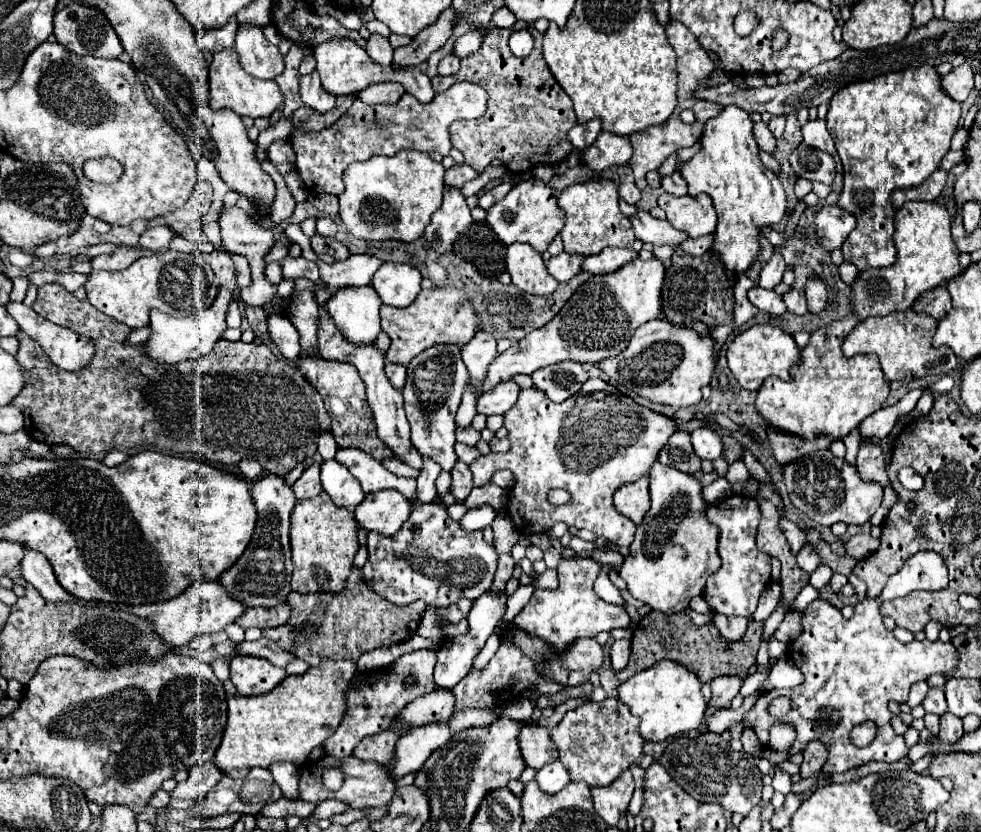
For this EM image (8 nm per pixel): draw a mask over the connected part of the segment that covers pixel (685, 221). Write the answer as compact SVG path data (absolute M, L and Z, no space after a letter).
M664 192L658 198L658 206L666 212L668 222L674 228L688 232L692 238L712 234L716 230L716 210L712 208L710 196L672 196Z

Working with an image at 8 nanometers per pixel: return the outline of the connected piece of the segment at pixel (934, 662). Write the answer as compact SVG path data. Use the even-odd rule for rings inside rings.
M918 552L914 554L900 572L896 572L884 586L882 594L876 598L864 598L854 606L854 616L850 620L846 620L840 610L836 606L832 606L830 602L818 598L814 600L806 612L804 612L804 630L802 634L790 642L788 646L788 654L790 658L798 664L800 672L804 674L804 682L800 686L794 686L790 690L786 690L786 694L792 698L792 710L782 718L782 720L774 720L766 714L766 706L774 700L774 698L758 698L758 702L754 704L754 708L750 710L750 714L746 712L746 720L750 722L750 726L754 728L754 722L790 722L796 730L796 740L790 746L788 754L796 754L800 752L810 740L822 740L828 748L832 748L832 752L836 754L836 772L844 772L848 768L854 766L862 766L866 762L872 760L882 760L882 762L898 762L902 758L906 758L908 754L908 746L904 742L904 736L898 736L892 726L890 726L890 718L892 712L888 710L888 702L896 700L896 702L906 702L908 700L908 690L910 684L918 682L918 680L926 680L930 674L948 674L954 670L956 666L956 648L950 642L930 642L930 640L922 640L922 642L910 642L910 644L902 644L900 640L896 640L896 636L884 628L882 624L882 614L880 614L880 604L884 600L892 600L898 596L906 596L914 590L944 590L948 586L948 570L946 564L942 560L940 554L936 552ZM872 720L878 724L878 734L876 740L866 746L866 748L854 748L848 740L850 730L860 724Z

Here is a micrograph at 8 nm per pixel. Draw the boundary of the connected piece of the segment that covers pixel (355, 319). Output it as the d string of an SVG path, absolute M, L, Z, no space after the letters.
M372 284L364 288L340 288L326 304L338 330L354 344L370 344L380 332L380 298Z

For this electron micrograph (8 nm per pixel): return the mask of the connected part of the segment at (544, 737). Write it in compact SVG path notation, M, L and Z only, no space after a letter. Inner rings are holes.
M532 724L518 734L522 758L528 766L540 770L550 760L556 760L556 744L552 744L550 730L540 724Z

